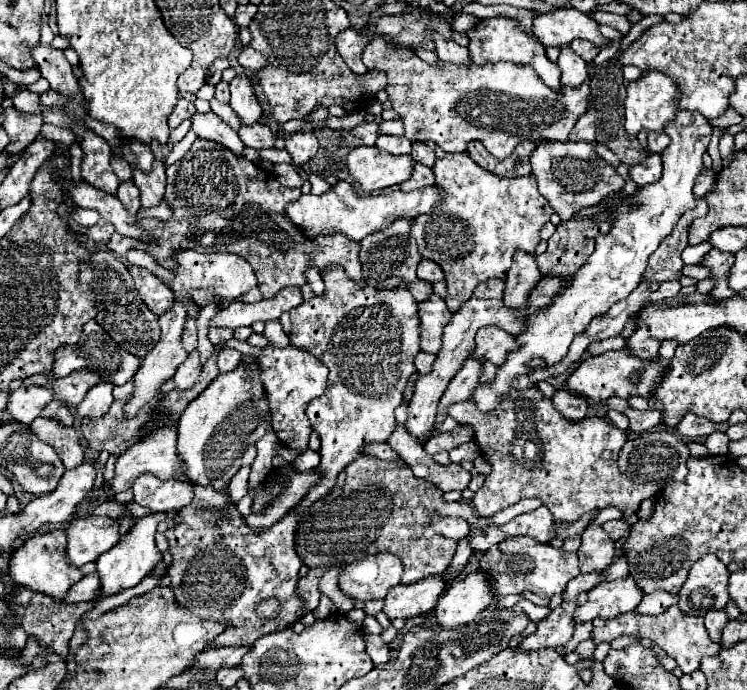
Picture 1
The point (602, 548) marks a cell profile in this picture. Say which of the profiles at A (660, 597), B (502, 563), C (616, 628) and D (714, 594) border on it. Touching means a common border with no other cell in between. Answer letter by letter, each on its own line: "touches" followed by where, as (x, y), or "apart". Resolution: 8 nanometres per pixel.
A: apart
B: touches (578, 562)
C: apart
D: apart

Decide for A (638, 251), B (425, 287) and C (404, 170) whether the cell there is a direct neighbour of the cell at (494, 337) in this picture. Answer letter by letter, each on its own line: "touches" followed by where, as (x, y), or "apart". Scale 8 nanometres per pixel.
A: touches (512, 351)
B: apart
C: apart

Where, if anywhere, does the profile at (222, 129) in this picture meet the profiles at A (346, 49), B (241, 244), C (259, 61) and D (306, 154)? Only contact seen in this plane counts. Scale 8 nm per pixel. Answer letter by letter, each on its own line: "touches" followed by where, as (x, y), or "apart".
A: apart
B: touches (222, 145)
C: apart
D: apart

